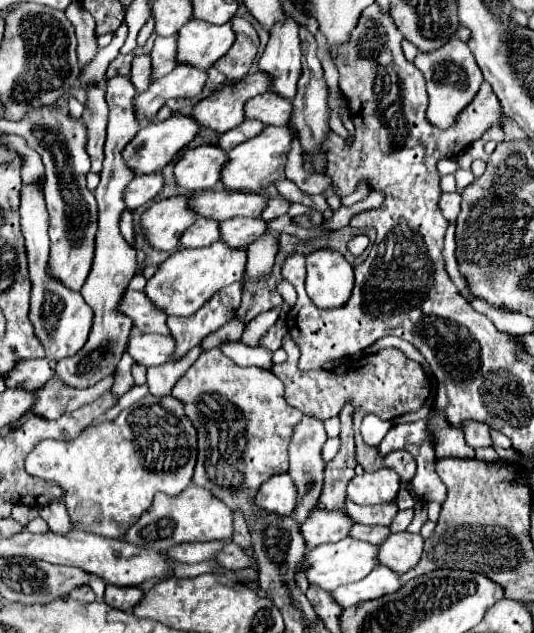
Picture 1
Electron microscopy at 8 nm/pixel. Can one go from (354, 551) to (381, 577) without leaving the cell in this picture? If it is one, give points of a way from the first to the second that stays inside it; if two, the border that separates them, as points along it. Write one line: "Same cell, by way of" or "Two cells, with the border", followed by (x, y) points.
Two cells, with the border (332, 593), (340, 586), (363, 580), (372, 570), (375, 570), (380, 565)

